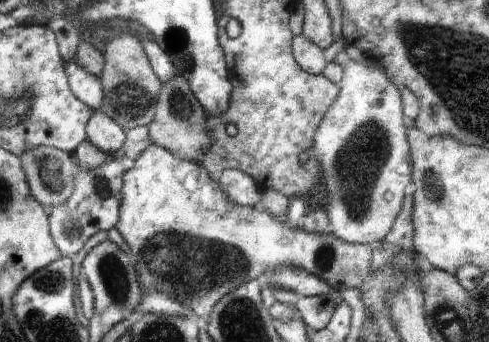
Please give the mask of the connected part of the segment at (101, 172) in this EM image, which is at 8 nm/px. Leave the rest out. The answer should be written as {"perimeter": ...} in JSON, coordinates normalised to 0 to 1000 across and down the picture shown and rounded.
{"perimeter":[[[225,456],[211,480],[190,497],[166,497],[155,480],[149,564],[129,596],[117,596],[104,620],[106,696],[125,719],[125,746],[157,743],[174,708],[207,673],[229,673],[237,664],[247,602],[247,550],[260,491],[239,459]]]}

